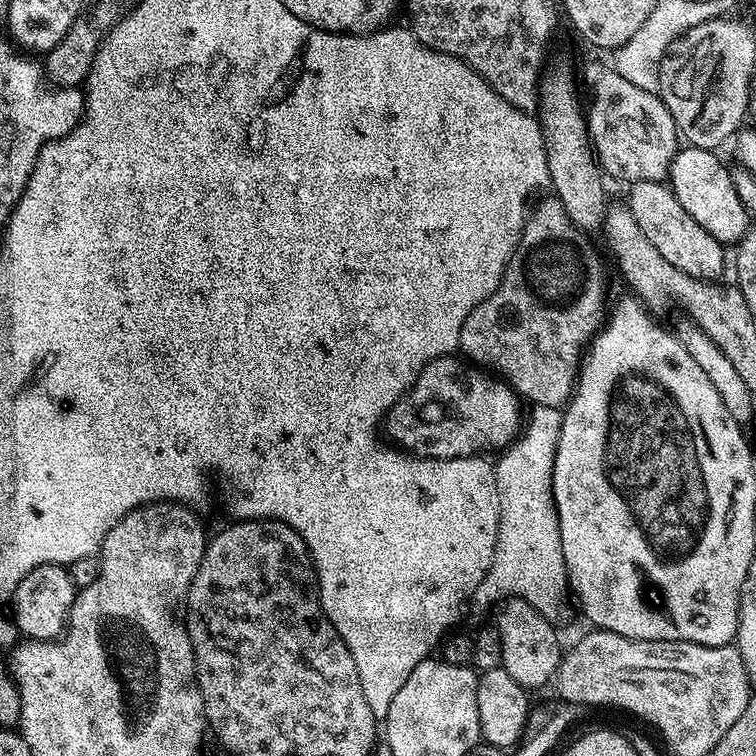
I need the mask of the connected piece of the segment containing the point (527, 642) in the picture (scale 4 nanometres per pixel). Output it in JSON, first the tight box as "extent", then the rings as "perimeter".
{"extent":[494,599,562,690],"perimeter":[[[507,599],[499,605],[494,627],[502,638],[502,667],[514,682],[521,684],[525,690],[540,688],[551,681],[560,670],[562,647],[556,637],[557,625],[548,620],[528,601]]]}

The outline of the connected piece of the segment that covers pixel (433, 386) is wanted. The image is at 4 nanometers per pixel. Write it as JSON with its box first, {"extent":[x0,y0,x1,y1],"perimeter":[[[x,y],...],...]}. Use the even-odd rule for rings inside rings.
{"extent":[387,355,522,460],"perimeter":[[[451,355],[431,360],[404,399],[388,411],[387,439],[413,457],[449,460],[495,453],[507,448],[522,431],[522,400],[511,384],[456,359]]]}

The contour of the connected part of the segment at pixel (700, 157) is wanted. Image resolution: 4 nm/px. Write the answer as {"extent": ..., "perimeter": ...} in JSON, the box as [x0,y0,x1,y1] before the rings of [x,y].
{"extent":[667,147,750,246],"perimeter":[[[681,147],[672,160],[667,183],[674,198],[678,198],[680,205],[686,209],[686,214],[690,214],[690,218],[694,218],[706,234],[714,234],[719,244],[735,246],[746,234],[750,217],[734,190],[729,165],[724,165],[716,155],[711,148]]]}

